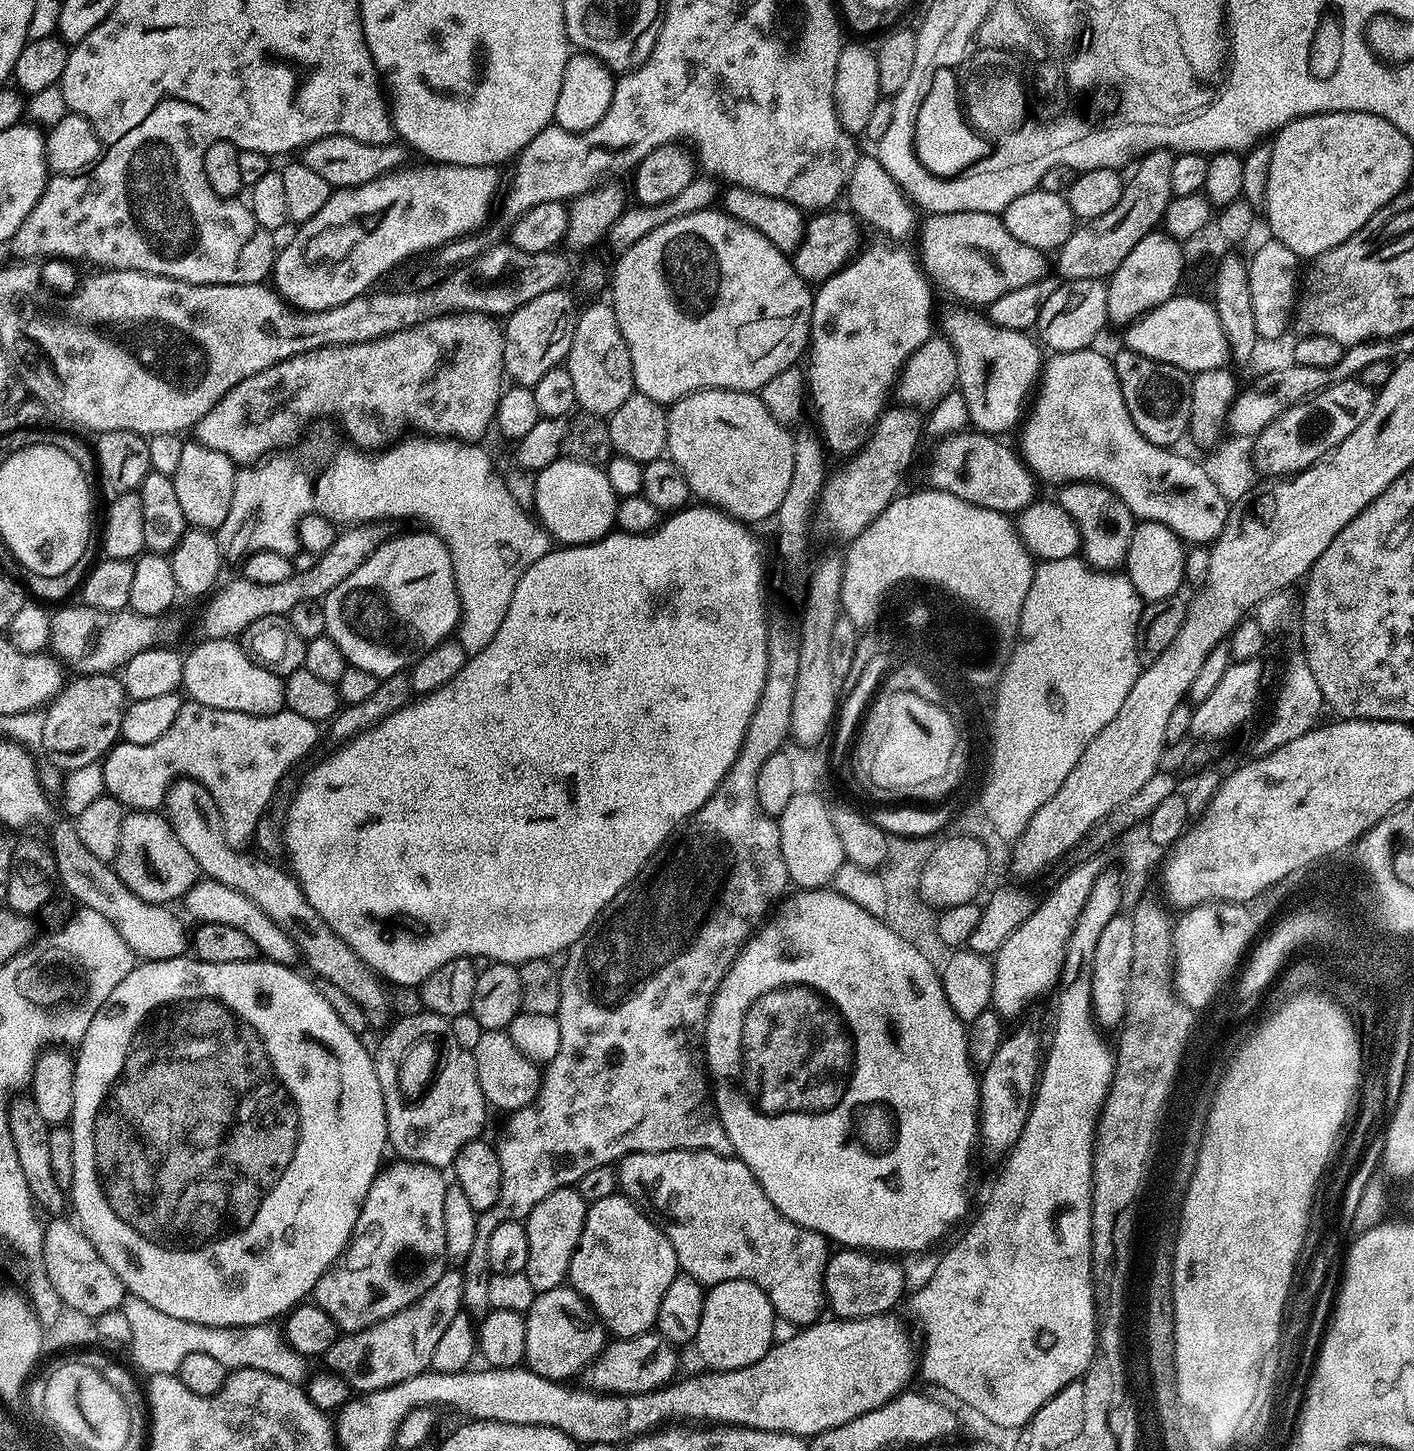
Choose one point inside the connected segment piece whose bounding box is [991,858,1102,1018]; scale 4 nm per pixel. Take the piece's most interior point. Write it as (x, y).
(1027, 965)

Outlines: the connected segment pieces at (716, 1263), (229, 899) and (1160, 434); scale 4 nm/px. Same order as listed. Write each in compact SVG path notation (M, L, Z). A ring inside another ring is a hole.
M690 1150L635 1152L634 1154L626 1154L619 1160L618 1167L616 1168L616 1179L619 1191L627 1196L640 1211L647 1214L664 1231L666 1238L674 1246L676 1263L683 1275L693 1276L699 1284L705 1286L730 1282L731 1280L754 1282L754 1286L758 1286L766 1294L766 1298L772 1304L772 1311L776 1313L777 1317L788 1319L789 1322L797 1326L814 1324L817 1320L821 1319L823 1312L820 1311L825 1311L826 1308L824 1268L828 1265L828 1257L830 1255L829 1241L825 1240L822 1234L818 1234L814 1230L803 1228L794 1222L790 1222L790 1218L786 1218L780 1213L774 1206L774 1202L770 1202L770 1198L766 1198L766 1190L762 1190L758 1178L754 1178L752 1171L735 1155L723 1156L722 1154L714 1154L713 1152L691 1152Z
M200 878L182 898L183 904L185 910L196 919L197 925L218 922L222 926L234 926L234 930L242 930L246 938L253 940L263 959L289 966L297 963L298 953L294 942L290 942L290 938L286 938L286 934L282 934L282 930L278 930L278 926L274 926L274 922L270 922L270 918L266 918L266 914L262 914L262 910L258 910L258 906L254 906L250 898L246 898L246 894L230 890L230 886L222 886L222 882Z
M1120 350L1112 360L1122 386L1122 398L1126 398L1126 410L1134 418L1134 426L1142 435L1161 446L1176 446L1186 436L1191 422L1191 390L1193 377L1178 366L1146 358L1137 352Z

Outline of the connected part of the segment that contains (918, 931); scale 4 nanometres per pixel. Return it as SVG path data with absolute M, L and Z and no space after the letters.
M938 834L921 838L891 837L887 857L880 867L885 883L886 914L882 917L885 924L890 926L894 934L910 942L938 973L949 965L954 950L939 935L935 913L920 897L920 882L926 862L938 850L942 840L943 837Z

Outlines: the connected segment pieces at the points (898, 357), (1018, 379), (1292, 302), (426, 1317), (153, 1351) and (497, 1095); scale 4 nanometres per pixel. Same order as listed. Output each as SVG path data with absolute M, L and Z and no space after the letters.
M863 252L829 280L823 281L812 297L812 331L810 351L806 356L806 388L811 401L813 398L820 407L819 431L829 449L851 449L853 445L864 443L884 411L884 398L887 394L889 396L904 363L934 334L934 288L914 259L913 253L911 256L908 252Z
M952 302L949 308L944 308L941 312L939 309L938 328L956 352L956 382L962 398L966 398L971 427L989 434L1004 434L1000 432L1008 431L1015 422L1017 425L1040 375L1041 345L1033 337L1032 341L1027 331L998 326L983 311L972 306L961 306L956 302Z
M1268 238L1268 241L1250 256L1250 306L1254 310L1256 334L1261 341L1278 339L1293 323L1298 299L1298 277L1301 275L1300 264L1301 257L1296 256L1294 250L1290 250L1290 246L1275 238Z
M449 1270L438 1278L438 1282L418 1302L406 1306L398 1314L394 1314L385 1320L379 1320L374 1326L362 1329L361 1332L349 1332L341 1335L330 1346L330 1350L325 1352L322 1360L328 1364L327 1367L339 1373L341 1378L347 1382L349 1389L357 1393L377 1392L390 1386L398 1386L398 1382L406 1382L418 1374L429 1371L434 1358L434 1350L437 1343L442 1339L442 1333L446 1326L450 1326L451 1320L459 1314L464 1308L464 1299L462 1298L462 1286L464 1285L463 1275L459 1271Z
M145 1300L139 1301L138 1307L140 1307L140 1320L138 1316L138 1331L134 1336L136 1364L142 1371L152 1376L179 1373L182 1358L187 1358L190 1354L211 1354L216 1361L222 1362L222 1366L230 1370L238 1368L262 1370L266 1374L274 1374L274 1378L282 1378L291 1384L303 1385L309 1375L309 1361L292 1348L285 1333L280 1328L275 1328L277 1326L275 1323L251 1324L250 1326L206 1326L198 1322L186 1322L182 1318L170 1318L170 1314L162 1314L162 1310L154 1310L154 1306L150 1306L150 1302Z
M484 1030L479 1033L476 1045L470 1051L474 1058L474 1066L478 1070L478 1086L482 1086L484 1100L493 1109L503 1114L517 1112L522 1106L532 1104L540 1089L541 1069L514 1042L510 1042L507 1031Z

